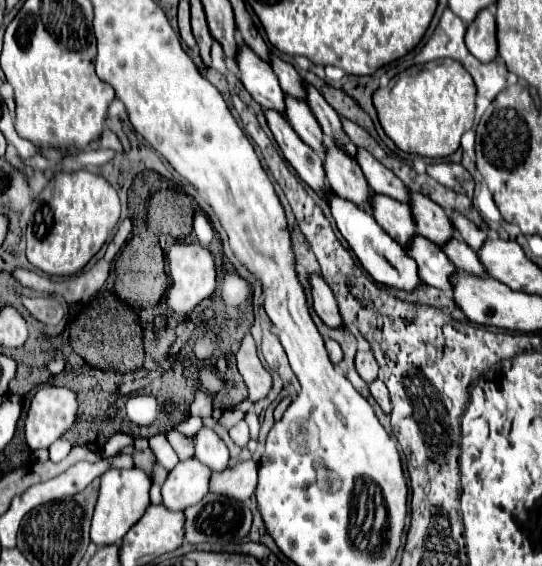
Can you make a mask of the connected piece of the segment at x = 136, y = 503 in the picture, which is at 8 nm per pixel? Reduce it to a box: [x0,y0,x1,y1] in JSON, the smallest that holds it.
[90,467,152,545]

